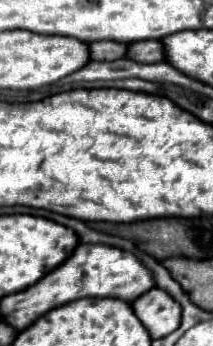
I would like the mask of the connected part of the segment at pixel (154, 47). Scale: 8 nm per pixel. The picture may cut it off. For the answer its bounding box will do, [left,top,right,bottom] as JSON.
[125,40,163,62]

